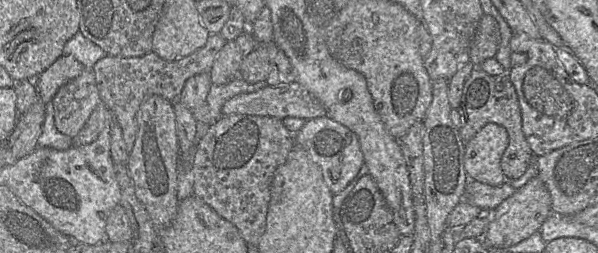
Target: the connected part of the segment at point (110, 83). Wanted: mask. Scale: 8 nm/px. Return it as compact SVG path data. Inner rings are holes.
M209 34L203 47L188 56L168 61L152 50L139 57L119 57L105 55L98 60L92 71L103 103L119 123L128 152L132 150L138 130L137 112L143 100L150 95L159 95L169 101L176 101L186 81L192 76L209 72L217 53L227 40L217 34Z

